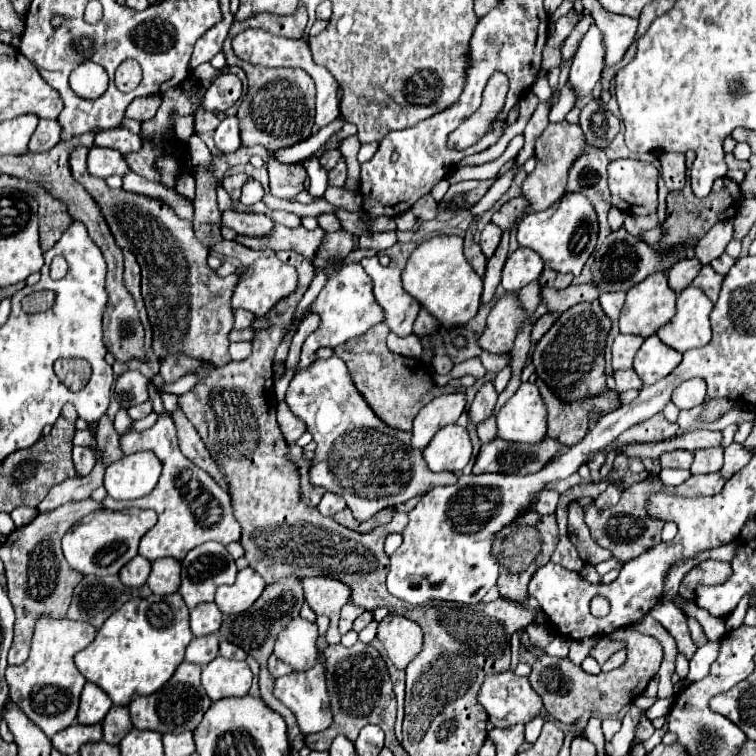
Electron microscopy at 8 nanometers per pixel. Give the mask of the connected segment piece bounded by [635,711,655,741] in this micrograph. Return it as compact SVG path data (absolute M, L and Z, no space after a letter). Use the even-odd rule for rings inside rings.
M643 711L643 715L636 727L635 737L640 741L645 741L652 736L654 731L655 728L653 727L652 722L646 717L646 711Z

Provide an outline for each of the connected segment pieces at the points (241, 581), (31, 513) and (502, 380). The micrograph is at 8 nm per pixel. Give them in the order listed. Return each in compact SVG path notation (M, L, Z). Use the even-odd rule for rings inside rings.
M245 567L237 573L237 579L233 585L223 585L215 593L215 603L223 615L231 613L243 613L249 609L257 597L263 593L265 583L259 573L255 573L251 567Z
M17 507L17 509L11 513L11 517L13 517L13 523L15 523L17 527L23 527L23 525L27 525L27 523L31 523L31 521L35 519L35 509Z
M506 366L496 375L493 382L498 394L500 394L506 388L510 378L511 378L511 368L509 366Z

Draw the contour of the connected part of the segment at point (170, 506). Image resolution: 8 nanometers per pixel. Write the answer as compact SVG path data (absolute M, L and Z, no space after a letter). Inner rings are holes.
M161 415L157 423L147 431L123 435L121 449L123 453L153 451L163 465L161 479L149 495L137 501L113 501L113 498L107 496L103 501L105 508L113 510L123 510L123 507L141 507L141 509L157 511L159 521L151 531L143 535L139 543L139 555L147 557L149 561L157 561L161 557L173 557L177 561L183 561L185 555L199 543L217 541L217 543L229 545L233 541L239 541L241 527L237 519L233 517L229 493L181 453L179 443L177 443L175 423L169 415Z

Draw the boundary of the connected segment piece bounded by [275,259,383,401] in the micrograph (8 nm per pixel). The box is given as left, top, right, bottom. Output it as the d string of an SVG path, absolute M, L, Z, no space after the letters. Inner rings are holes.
M333 259L329 261L329 265L325 267L317 267L315 273L327 273L327 283L325 287L321 289L319 297L311 303L311 313L319 315L321 323L319 327L315 329L315 333L311 333L303 347L301 347L301 357L299 357L299 363L295 369L287 369L281 379L275 381L275 395L277 395L277 401L283 401L285 397L285 391L287 391L287 385L289 381L293 379L293 375L297 375L299 371L307 369L317 357L317 349L319 347L337 347L341 343L345 343L347 339L353 339L353 337L359 337L363 333L367 333L373 325L381 323L383 321L383 309L375 303L375 297L373 297L373 289L371 289L371 277L363 271L363 267L359 263L345 263L341 259ZM327 295L339 295L339 297L333 297L327 301Z

